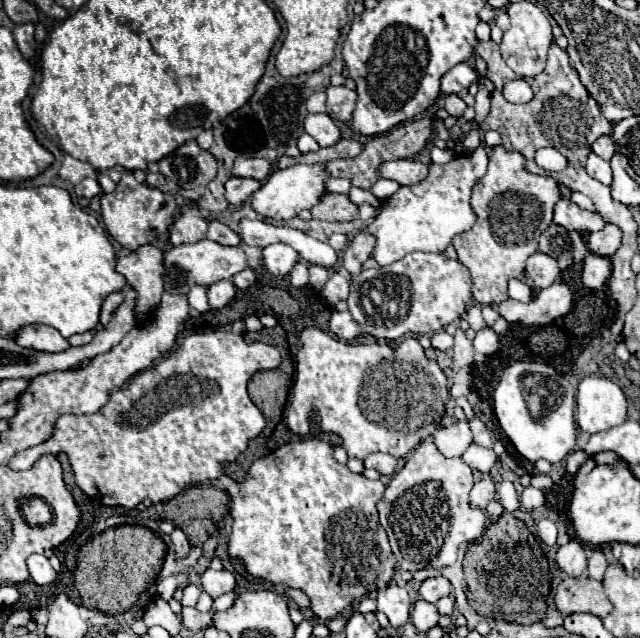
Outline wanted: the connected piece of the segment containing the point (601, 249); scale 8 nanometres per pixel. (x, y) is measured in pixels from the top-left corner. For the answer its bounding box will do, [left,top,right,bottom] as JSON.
[589,224,621,257]

